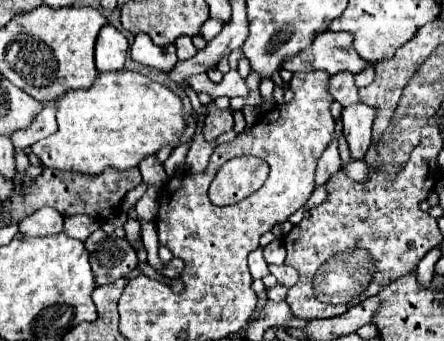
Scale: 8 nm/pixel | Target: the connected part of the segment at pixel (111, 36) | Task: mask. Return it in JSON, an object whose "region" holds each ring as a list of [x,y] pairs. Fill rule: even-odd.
{"region":[[[107,23],[99,35],[97,35],[97,43],[95,43],[95,63],[97,63],[97,71],[105,73],[105,71],[121,71],[123,63],[127,59],[127,49],[129,49],[129,41],[127,37],[115,29],[111,23]]]}

